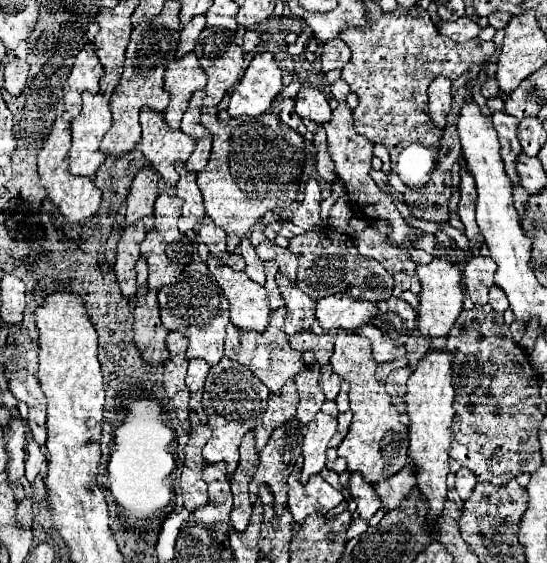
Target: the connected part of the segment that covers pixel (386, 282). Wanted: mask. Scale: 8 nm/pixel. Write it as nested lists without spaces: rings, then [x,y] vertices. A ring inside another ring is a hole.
[[[333,229],[301,233],[289,241],[289,249],[299,259],[297,287],[303,293],[307,293],[313,301],[327,297],[331,293],[347,293],[351,297],[365,299],[371,303],[391,297],[393,277],[387,273],[387,269],[379,261],[363,257],[357,251],[355,241],[345,233],[339,233]]]

